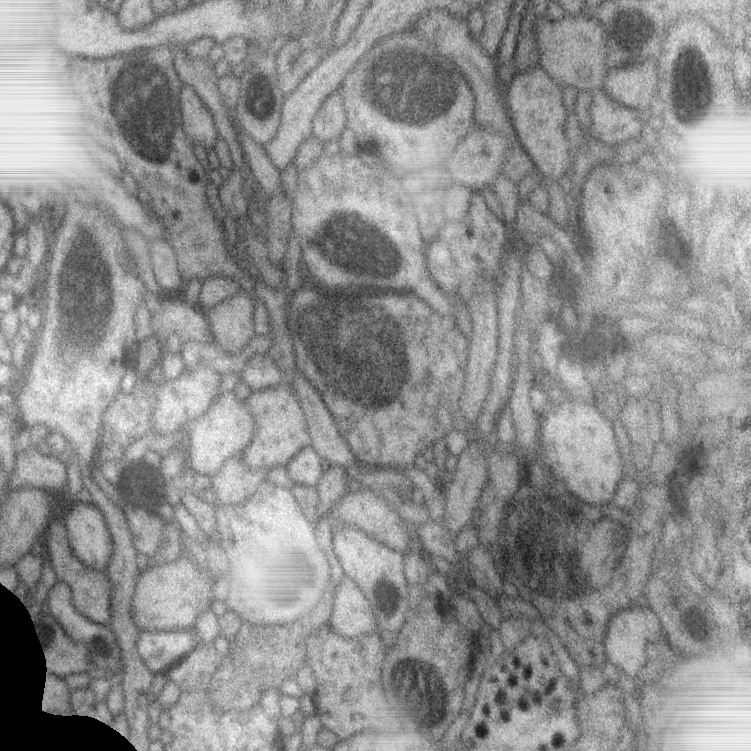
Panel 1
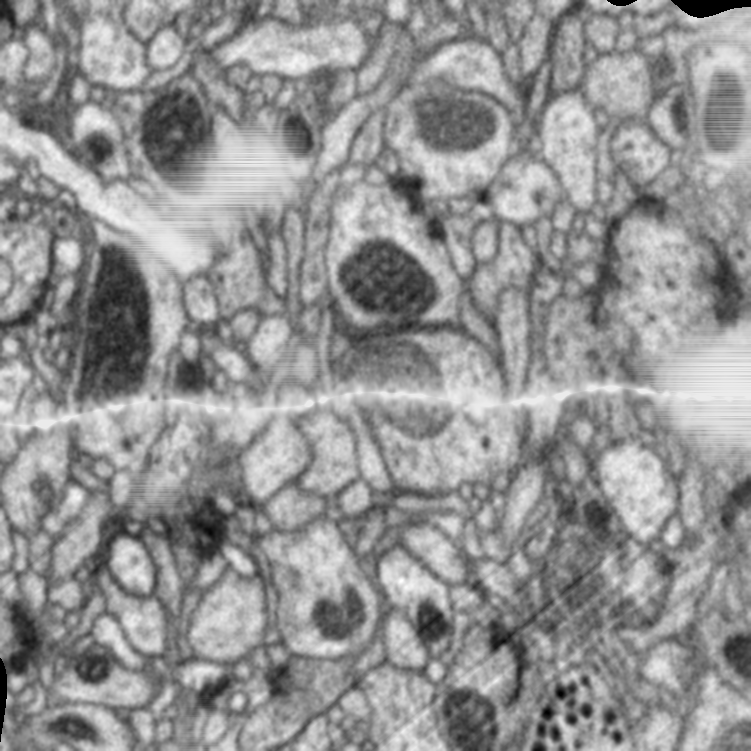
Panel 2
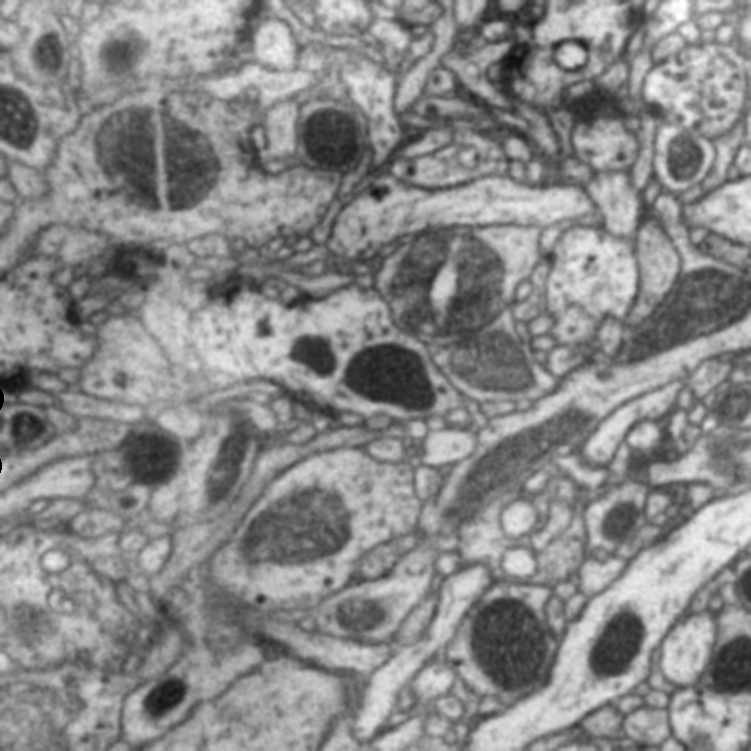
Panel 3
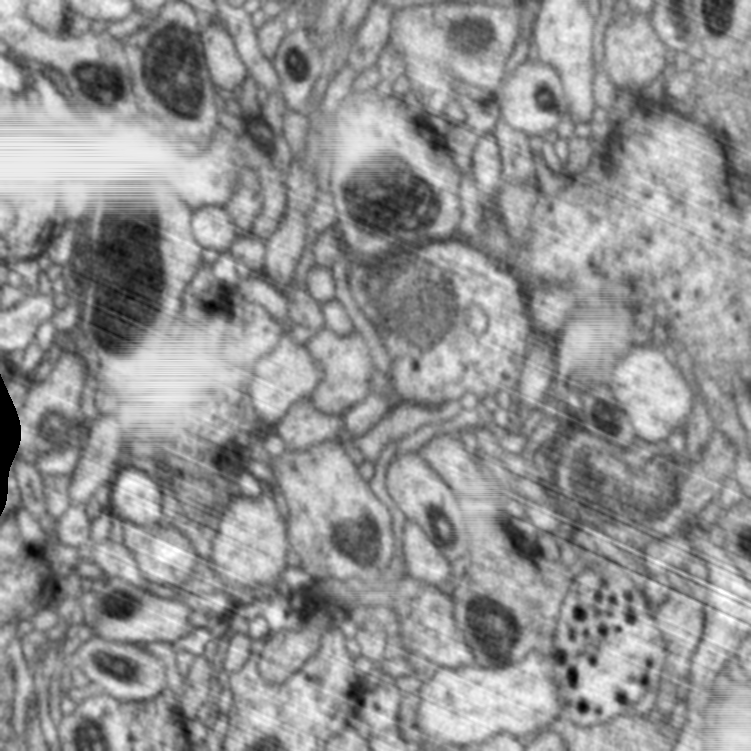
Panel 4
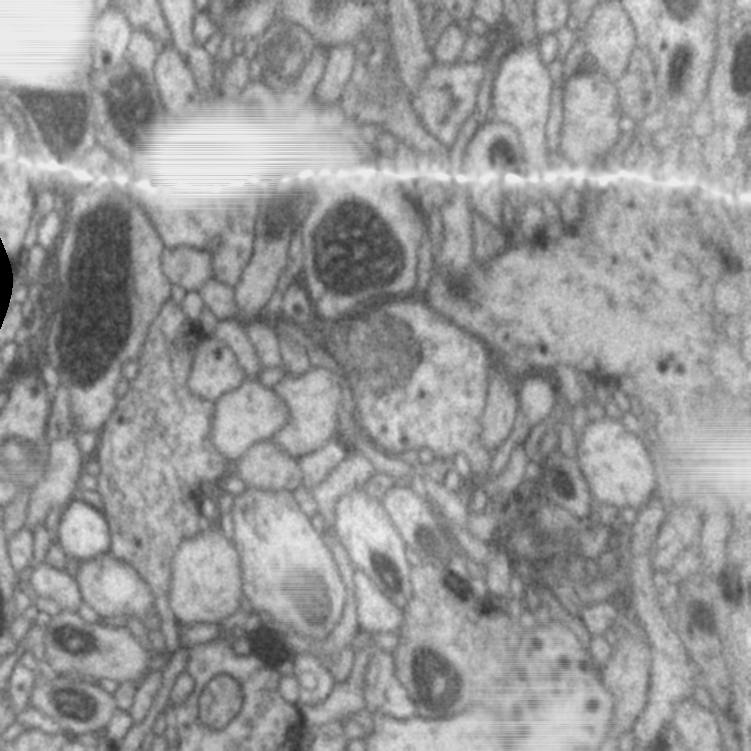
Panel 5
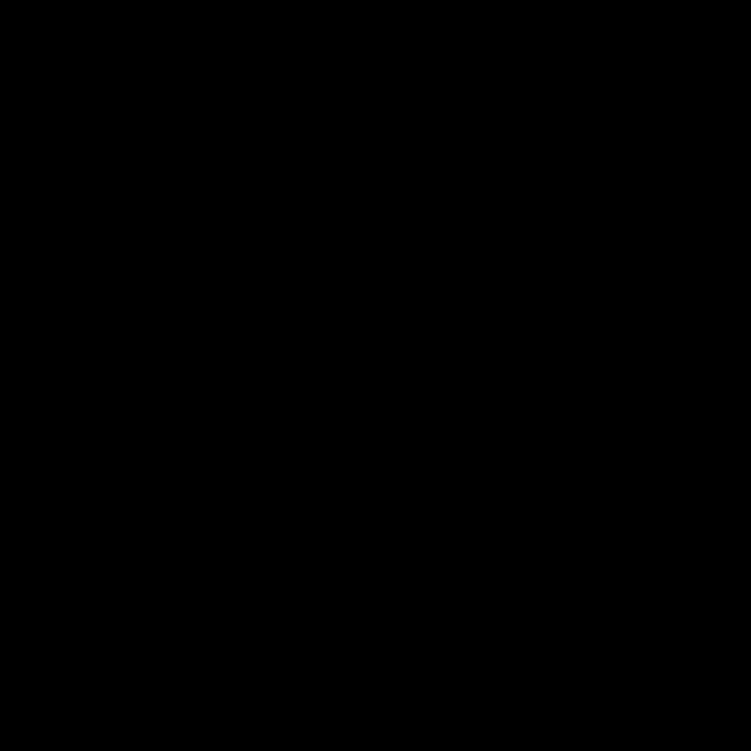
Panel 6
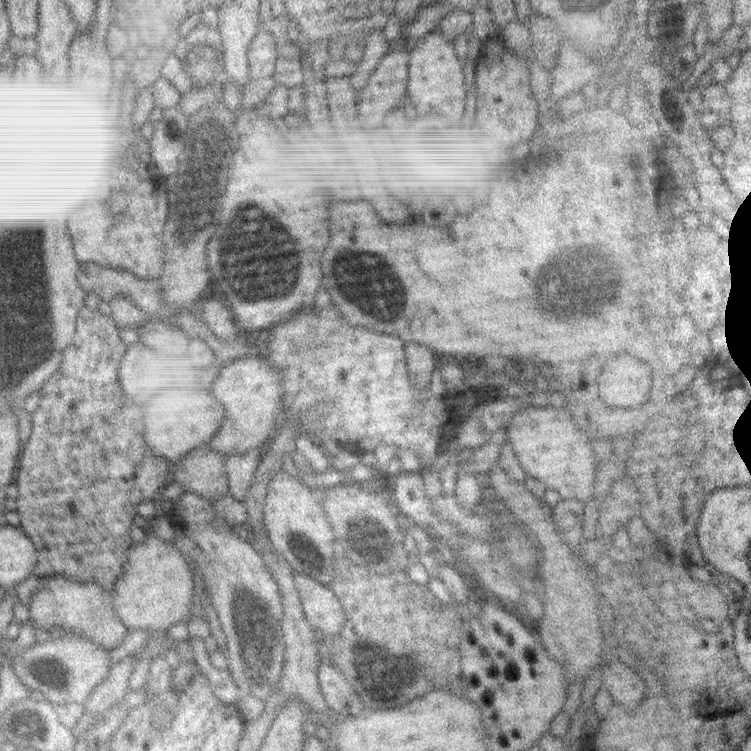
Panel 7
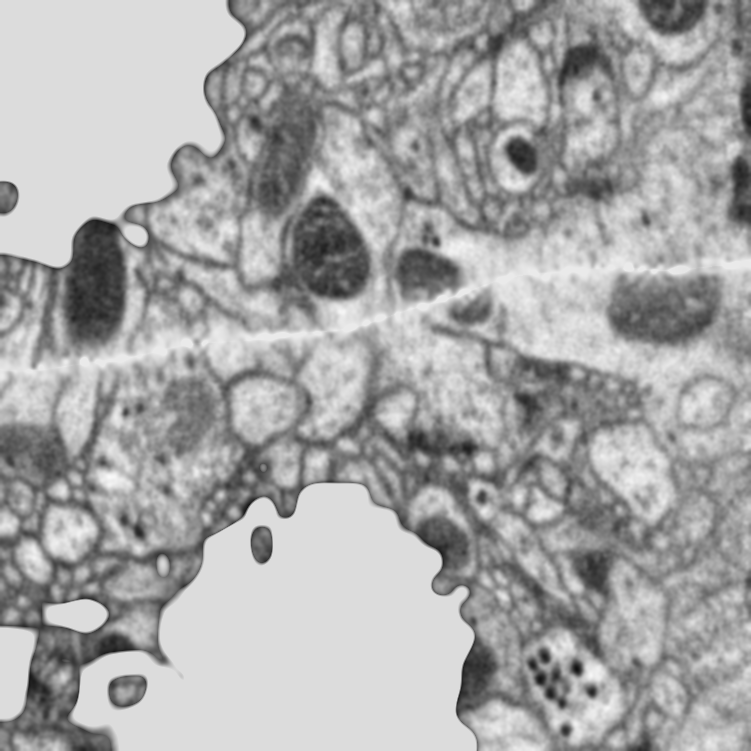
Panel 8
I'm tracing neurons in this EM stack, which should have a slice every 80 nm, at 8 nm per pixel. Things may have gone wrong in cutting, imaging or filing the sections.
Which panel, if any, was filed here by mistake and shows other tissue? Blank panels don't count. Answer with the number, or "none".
3

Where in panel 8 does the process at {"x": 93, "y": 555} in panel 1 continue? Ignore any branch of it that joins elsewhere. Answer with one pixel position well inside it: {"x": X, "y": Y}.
{"x": 68, "y": 532}

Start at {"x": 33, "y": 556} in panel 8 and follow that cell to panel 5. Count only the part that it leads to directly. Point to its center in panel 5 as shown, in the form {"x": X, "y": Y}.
{"x": 47, "y": 583}

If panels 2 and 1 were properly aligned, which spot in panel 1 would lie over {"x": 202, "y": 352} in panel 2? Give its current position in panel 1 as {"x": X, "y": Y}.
{"x": 169, "y": 319}

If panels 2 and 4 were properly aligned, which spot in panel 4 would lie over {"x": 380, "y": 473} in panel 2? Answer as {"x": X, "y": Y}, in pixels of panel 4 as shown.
{"x": 385, "y": 390}

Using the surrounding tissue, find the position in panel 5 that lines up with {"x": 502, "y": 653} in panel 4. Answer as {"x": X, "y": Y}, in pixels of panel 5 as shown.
{"x": 442, "y": 710}

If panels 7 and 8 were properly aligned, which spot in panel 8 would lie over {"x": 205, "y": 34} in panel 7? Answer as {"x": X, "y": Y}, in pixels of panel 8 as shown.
{"x": 295, "y": 28}

